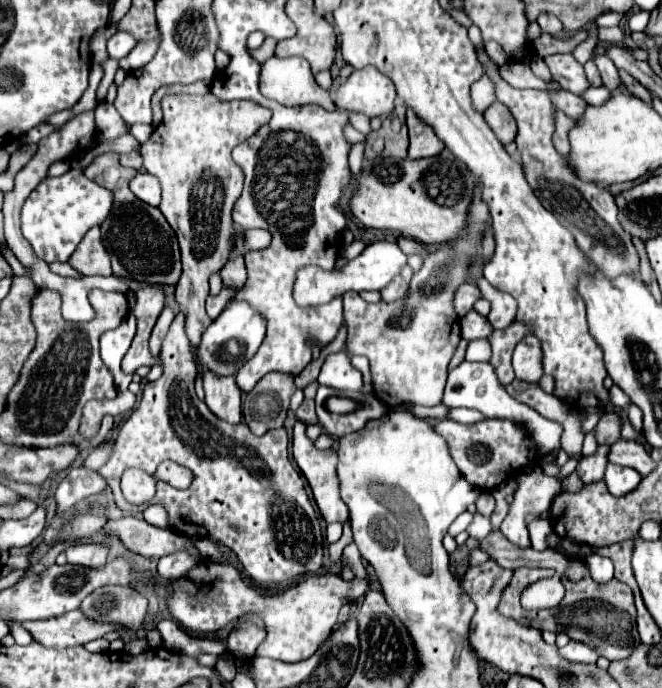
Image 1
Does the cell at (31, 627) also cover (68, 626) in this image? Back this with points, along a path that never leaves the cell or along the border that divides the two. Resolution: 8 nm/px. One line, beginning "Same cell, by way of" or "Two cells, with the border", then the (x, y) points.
Same cell, by way of (50, 628)

